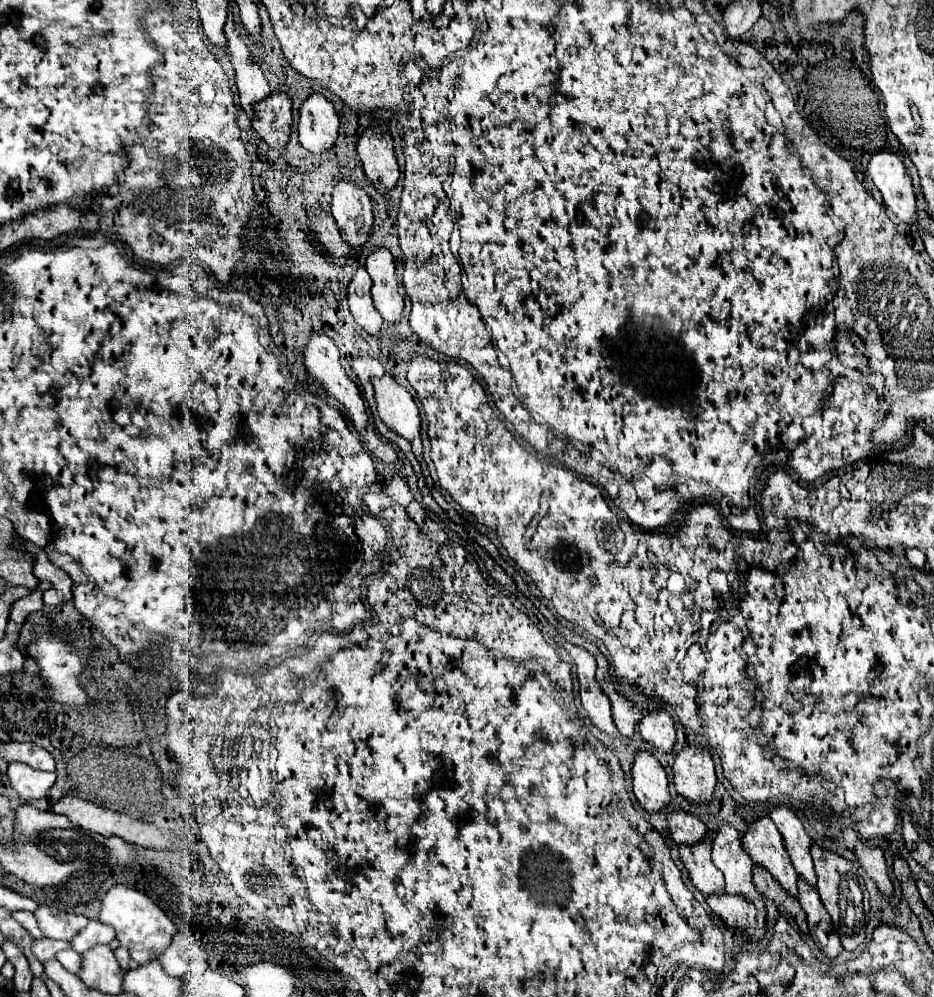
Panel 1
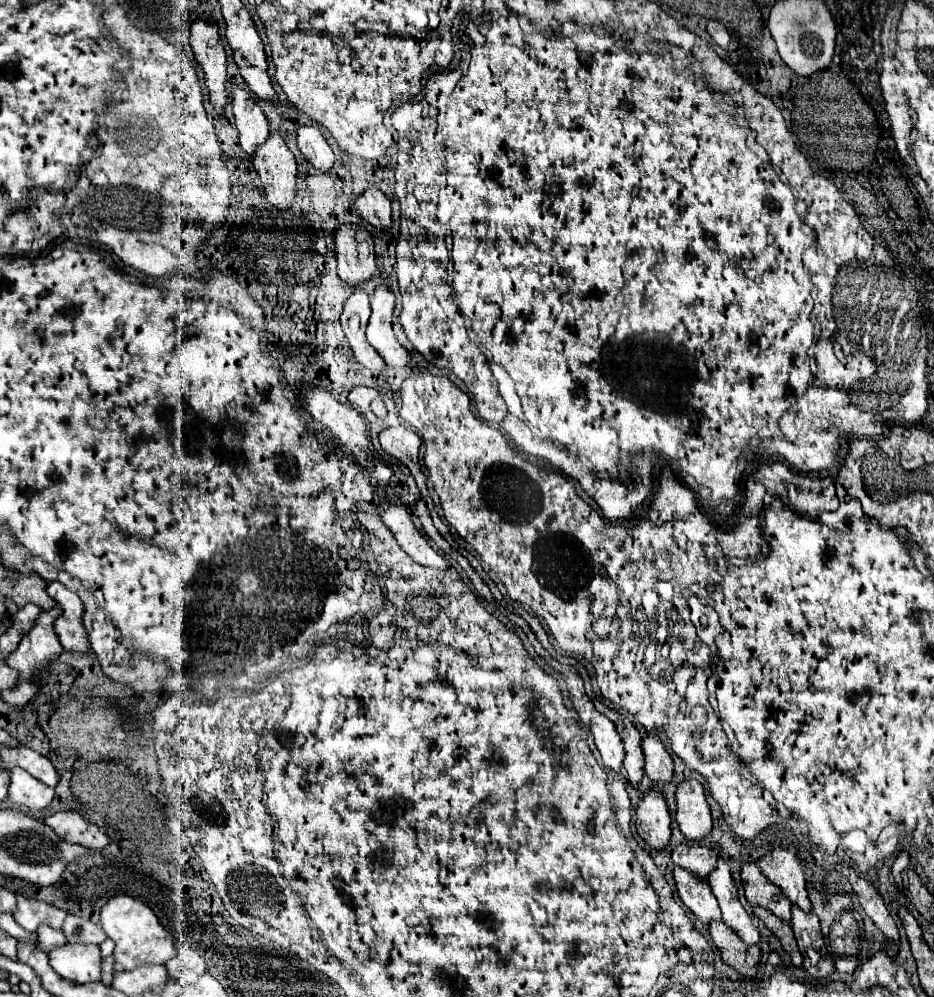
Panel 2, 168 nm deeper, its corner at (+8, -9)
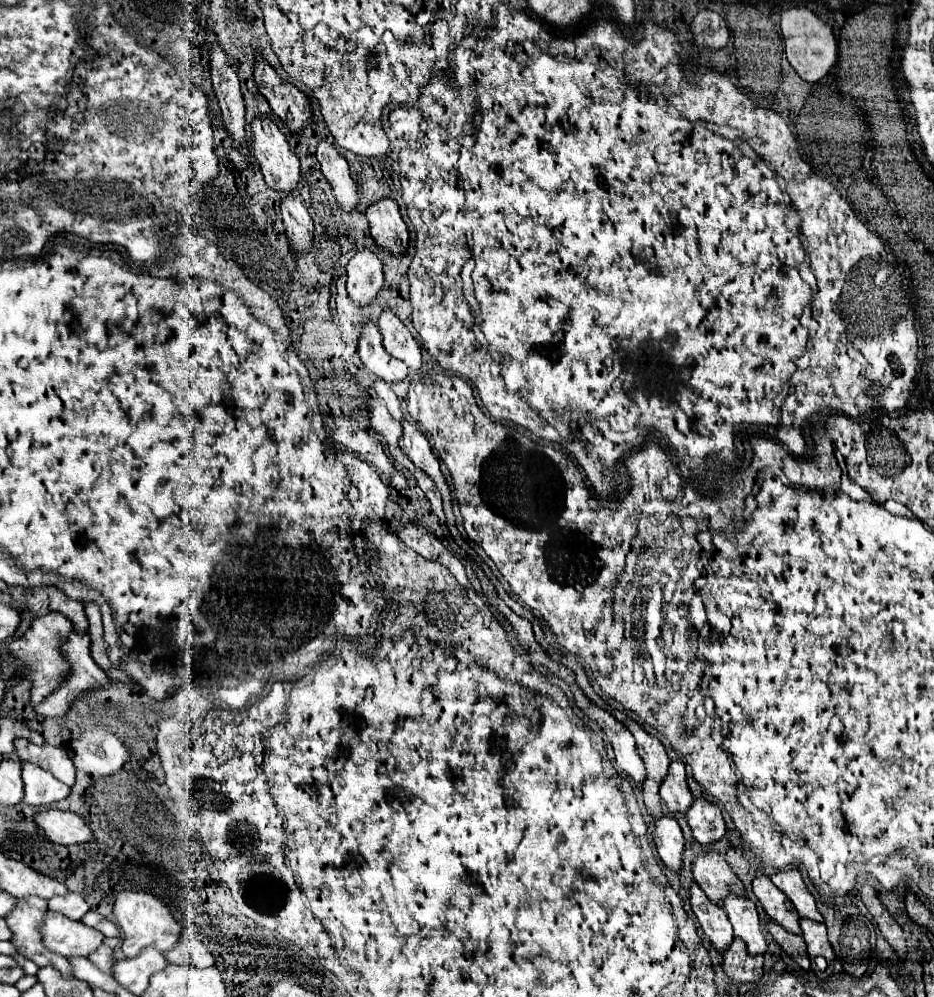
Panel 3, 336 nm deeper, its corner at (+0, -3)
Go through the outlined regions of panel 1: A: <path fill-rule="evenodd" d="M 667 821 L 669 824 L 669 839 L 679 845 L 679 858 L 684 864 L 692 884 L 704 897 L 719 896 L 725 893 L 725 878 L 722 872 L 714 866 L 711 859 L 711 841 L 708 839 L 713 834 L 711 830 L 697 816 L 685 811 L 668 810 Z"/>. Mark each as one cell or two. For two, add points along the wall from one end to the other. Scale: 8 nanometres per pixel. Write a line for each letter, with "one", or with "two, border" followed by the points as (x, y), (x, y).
A: two, border (707, 839), (701, 839), (696, 843), (679, 845)

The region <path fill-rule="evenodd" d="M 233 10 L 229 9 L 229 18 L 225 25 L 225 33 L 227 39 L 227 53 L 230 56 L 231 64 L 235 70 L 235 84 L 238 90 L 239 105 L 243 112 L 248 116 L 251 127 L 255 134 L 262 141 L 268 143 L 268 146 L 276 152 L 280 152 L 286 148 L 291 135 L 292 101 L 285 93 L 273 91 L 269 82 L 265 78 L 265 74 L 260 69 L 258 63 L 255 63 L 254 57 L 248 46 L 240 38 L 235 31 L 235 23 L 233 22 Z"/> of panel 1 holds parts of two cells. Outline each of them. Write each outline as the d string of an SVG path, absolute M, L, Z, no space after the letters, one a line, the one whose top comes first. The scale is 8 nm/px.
M229 9L229 18L225 25L226 51L236 72L235 84L238 90L238 98L240 98L240 108L247 114L248 120L252 123L257 119L255 105L272 95L273 90L270 88L262 69L258 63L255 63L248 46L235 31L232 11Z
M272 91L272 95L255 105L257 119L251 127L262 141L276 152L286 148L291 135L292 101L285 93Z

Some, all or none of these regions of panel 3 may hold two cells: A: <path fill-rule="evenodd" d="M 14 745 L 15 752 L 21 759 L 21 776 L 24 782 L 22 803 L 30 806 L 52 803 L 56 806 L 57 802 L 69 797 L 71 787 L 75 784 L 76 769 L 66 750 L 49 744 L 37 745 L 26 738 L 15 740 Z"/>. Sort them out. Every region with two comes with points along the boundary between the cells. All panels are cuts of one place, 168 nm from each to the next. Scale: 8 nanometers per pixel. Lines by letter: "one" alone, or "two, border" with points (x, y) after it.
A: two, border (21, 762), (26, 761), (37, 764), (51, 772), (70, 788)

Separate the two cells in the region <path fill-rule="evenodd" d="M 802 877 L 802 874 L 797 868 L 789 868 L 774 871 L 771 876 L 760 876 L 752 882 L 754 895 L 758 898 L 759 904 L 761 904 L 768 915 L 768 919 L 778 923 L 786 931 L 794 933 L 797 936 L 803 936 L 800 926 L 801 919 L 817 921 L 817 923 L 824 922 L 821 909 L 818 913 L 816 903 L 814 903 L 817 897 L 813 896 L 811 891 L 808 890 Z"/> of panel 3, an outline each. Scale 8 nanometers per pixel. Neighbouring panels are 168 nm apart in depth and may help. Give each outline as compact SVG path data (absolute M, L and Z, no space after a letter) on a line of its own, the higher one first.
M797 868L774 871L769 876L772 883L786 894L788 900L794 905L795 912L798 913L801 919L823 923L822 911L820 909L818 913L816 903L814 903L817 897L813 896L811 891L808 890L802 877L802 874Z
M769 876L756 878L752 882L752 887L769 920L778 923L789 933L803 936L800 926L801 917L795 912L794 905L788 900L786 894L772 883Z

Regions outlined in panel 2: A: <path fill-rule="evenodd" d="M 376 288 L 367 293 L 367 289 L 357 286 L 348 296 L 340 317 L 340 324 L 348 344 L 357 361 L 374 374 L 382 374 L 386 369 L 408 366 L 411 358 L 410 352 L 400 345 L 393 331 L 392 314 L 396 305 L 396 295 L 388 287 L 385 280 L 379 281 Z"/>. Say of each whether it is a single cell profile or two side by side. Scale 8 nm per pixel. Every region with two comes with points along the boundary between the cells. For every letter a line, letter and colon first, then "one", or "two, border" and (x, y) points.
A: two, border (370, 294), (368, 296), (370, 314), (366, 323), (365, 336), (388, 368)

